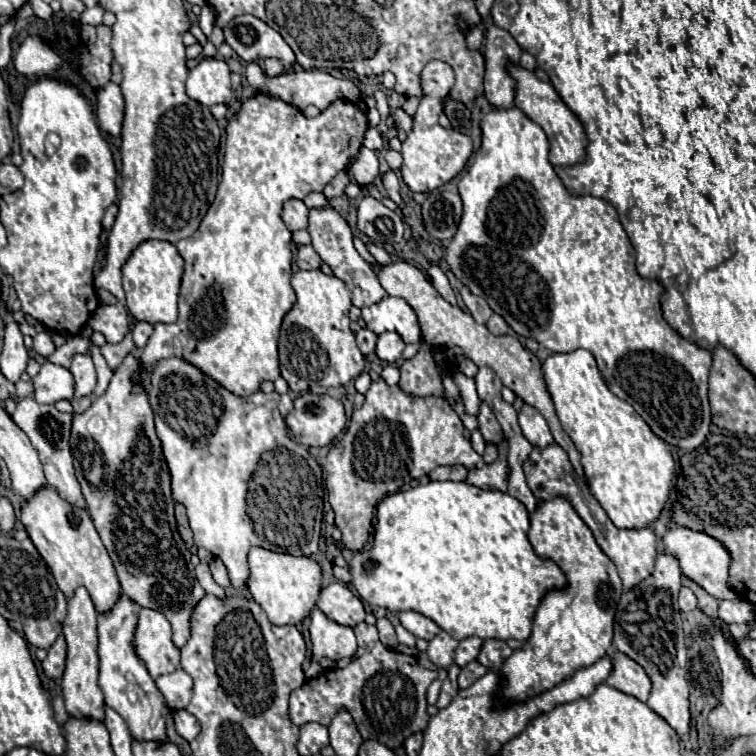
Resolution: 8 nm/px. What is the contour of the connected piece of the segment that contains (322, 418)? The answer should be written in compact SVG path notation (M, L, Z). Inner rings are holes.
M303 393L295 401L293 411L285 417L289 435L305 447L331 445L345 429L345 413L341 401L329 395Z

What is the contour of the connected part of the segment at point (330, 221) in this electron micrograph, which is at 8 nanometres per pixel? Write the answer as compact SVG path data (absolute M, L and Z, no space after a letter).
M331 207L327 209L311 209L309 215L309 235L313 239L313 249L319 253L319 257L333 269L335 277L339 277L347 289L353 293L351 301L355 307L367 307L373 303L379 303L381 299L387 297L387 291L381 287L379 277L371 269L371 265L357 253L353 245L353 233L347 225L347 221L333 211Z

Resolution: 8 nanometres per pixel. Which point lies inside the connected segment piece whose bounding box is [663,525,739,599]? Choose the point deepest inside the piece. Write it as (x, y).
(704, 559)

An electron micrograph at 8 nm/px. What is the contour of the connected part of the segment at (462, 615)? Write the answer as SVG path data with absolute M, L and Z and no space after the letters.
M429 481L407 491L387 495L377 505L373 549L355 553L351 585L371 607L417 611L433 619L453 639L517 639L527 641L541 599L553 589L565 589L567 577L553 559L539 557L529 539L525 505L501 491L483 491L465 481Z

